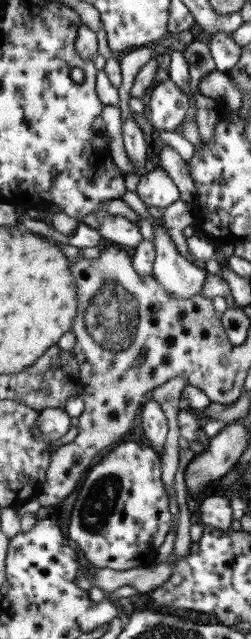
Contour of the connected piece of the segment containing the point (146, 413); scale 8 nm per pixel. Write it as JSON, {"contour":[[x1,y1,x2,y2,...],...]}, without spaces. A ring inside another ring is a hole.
{"contour":[[152,400,144,406,144,411,141,412,141,426,145,438,149,440,153,450,162,455,170,424,168,424,168,418,166,418,160,402]]}

